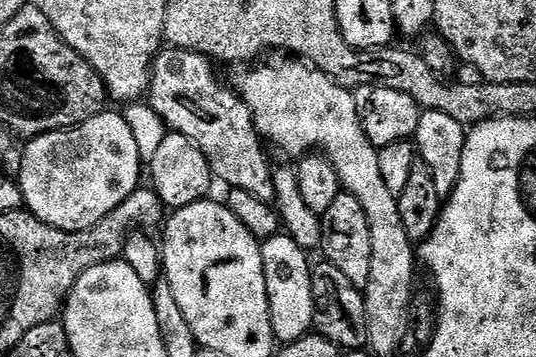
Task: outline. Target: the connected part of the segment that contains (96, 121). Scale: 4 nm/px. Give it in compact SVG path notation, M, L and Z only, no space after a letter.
M104 112L80 126L39 134L26 145L17 173L24 207L58 230L89 228L140 189L137 139L122 113Z

